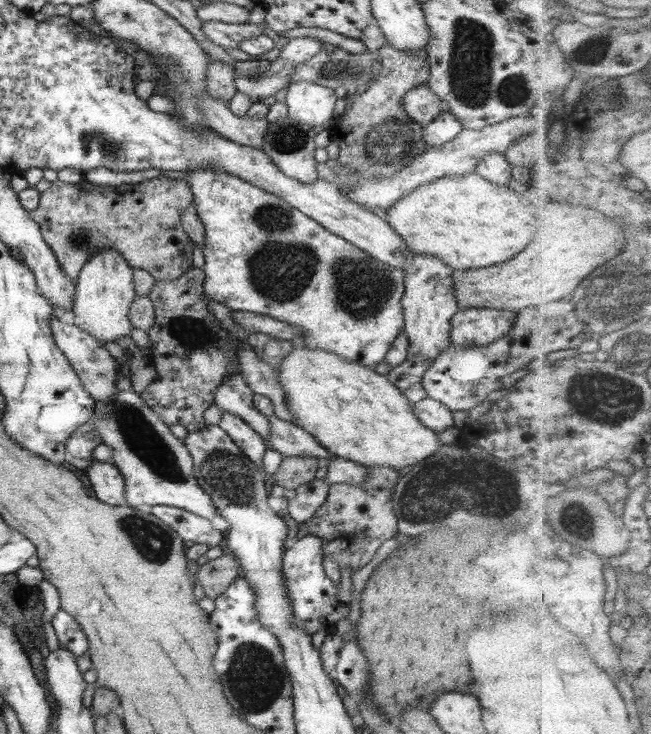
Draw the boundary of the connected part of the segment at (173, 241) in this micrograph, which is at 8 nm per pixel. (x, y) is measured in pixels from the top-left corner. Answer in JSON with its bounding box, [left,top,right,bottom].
[30,176,193,281]

